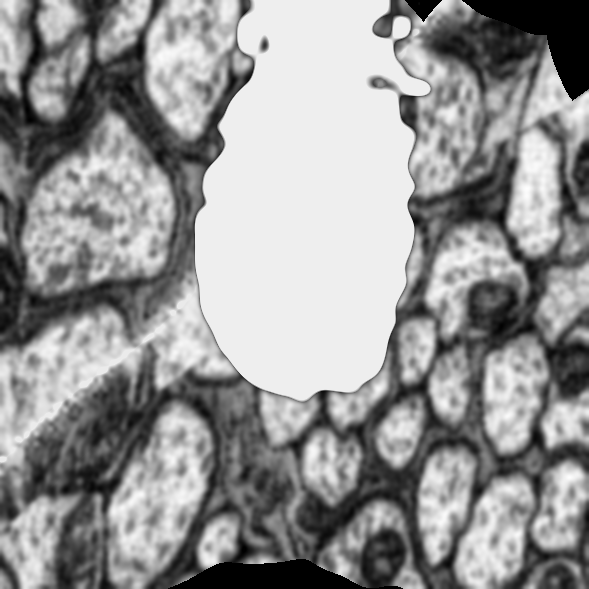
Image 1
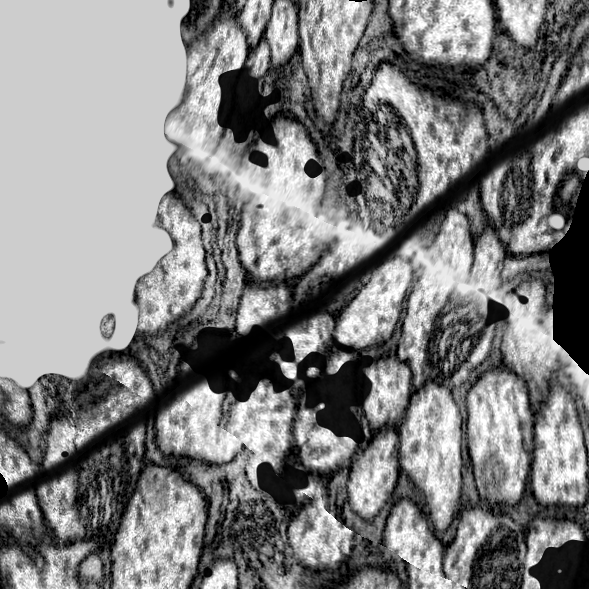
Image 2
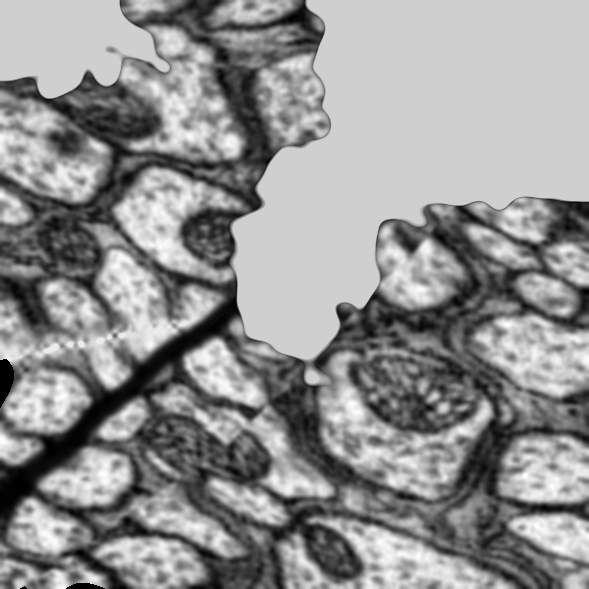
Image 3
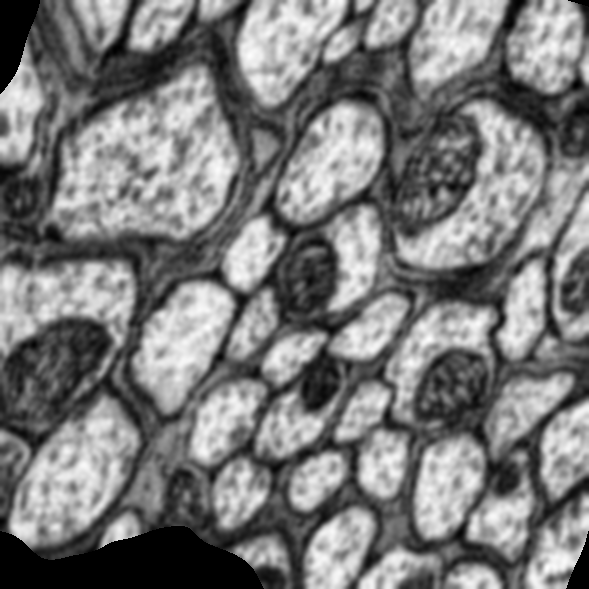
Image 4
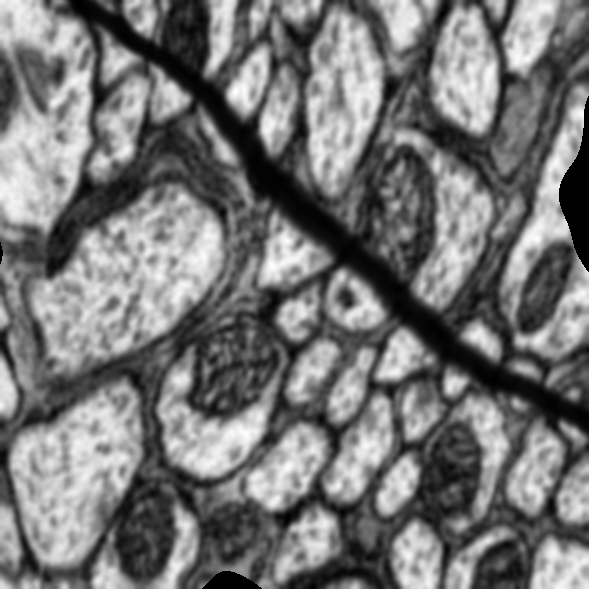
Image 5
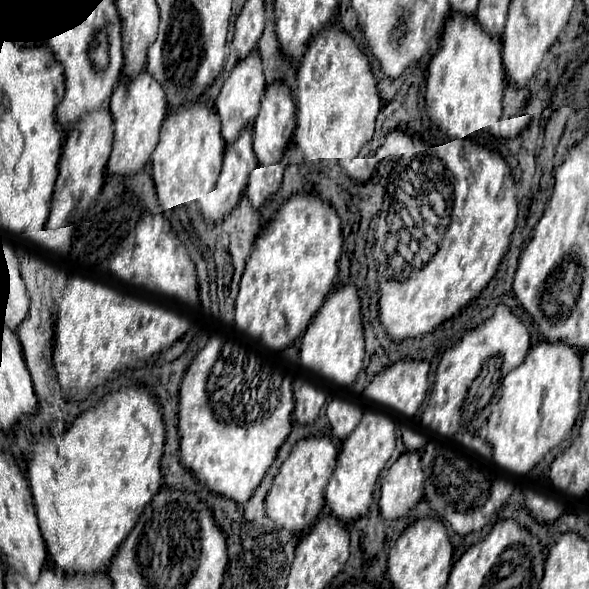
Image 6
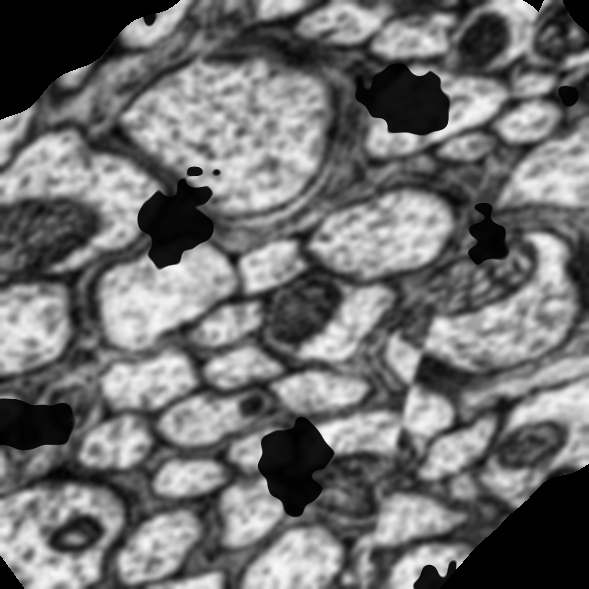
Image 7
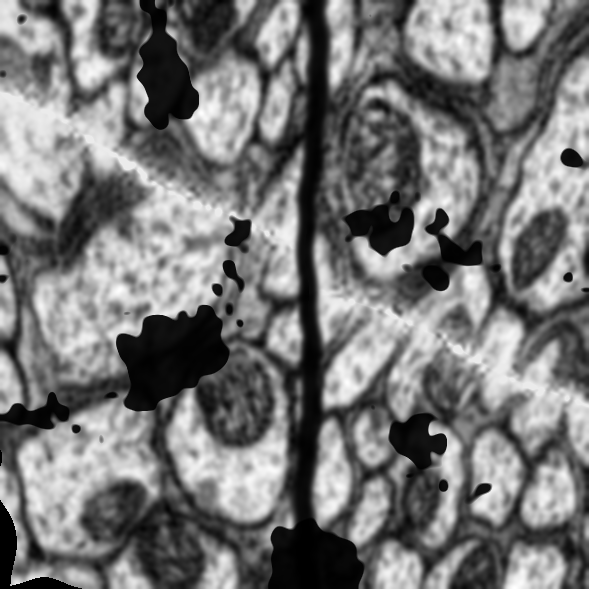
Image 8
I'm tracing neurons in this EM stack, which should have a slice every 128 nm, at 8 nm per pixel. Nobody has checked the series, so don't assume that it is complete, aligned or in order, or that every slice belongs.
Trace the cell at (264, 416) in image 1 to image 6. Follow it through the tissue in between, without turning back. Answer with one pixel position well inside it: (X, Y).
(297, 495)

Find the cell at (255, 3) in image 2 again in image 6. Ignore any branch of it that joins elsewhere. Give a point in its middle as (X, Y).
(238, 104)

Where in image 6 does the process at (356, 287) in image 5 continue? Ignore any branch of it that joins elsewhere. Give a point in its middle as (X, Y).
(333, 348)

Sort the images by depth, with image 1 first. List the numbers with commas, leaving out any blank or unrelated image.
1, 4, 7, 2, 3, 8, 5, 6

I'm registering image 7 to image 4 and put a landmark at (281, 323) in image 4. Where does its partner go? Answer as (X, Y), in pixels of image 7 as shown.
(261, 326)

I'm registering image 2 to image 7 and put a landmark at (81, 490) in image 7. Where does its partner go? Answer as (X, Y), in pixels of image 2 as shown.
(345, 583)

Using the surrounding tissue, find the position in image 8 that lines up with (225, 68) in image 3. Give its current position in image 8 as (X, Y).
(61, 394)

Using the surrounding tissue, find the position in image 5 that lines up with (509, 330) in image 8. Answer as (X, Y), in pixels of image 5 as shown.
(523, 366)

